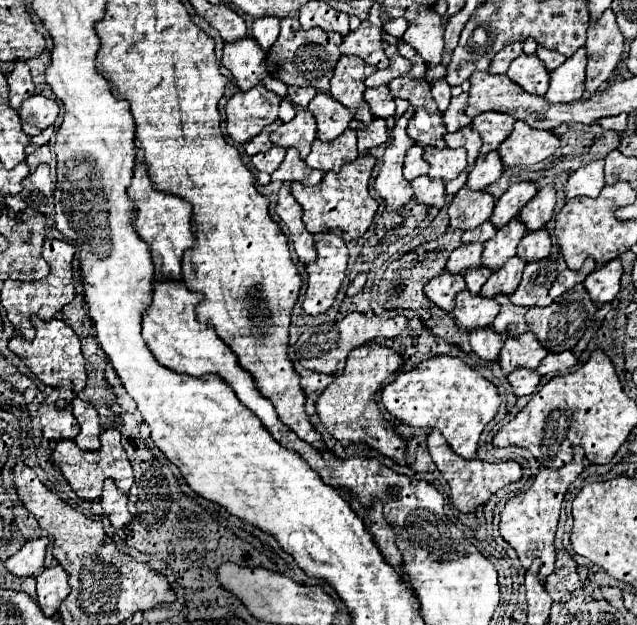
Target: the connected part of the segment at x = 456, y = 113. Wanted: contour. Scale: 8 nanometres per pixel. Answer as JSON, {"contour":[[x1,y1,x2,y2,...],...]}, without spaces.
{"contour":[[461,93,459,97,451,97,451,103,443,113,443,123,449,133,471,123,471,117,465,115,465,105,467,105,467,93]]}

